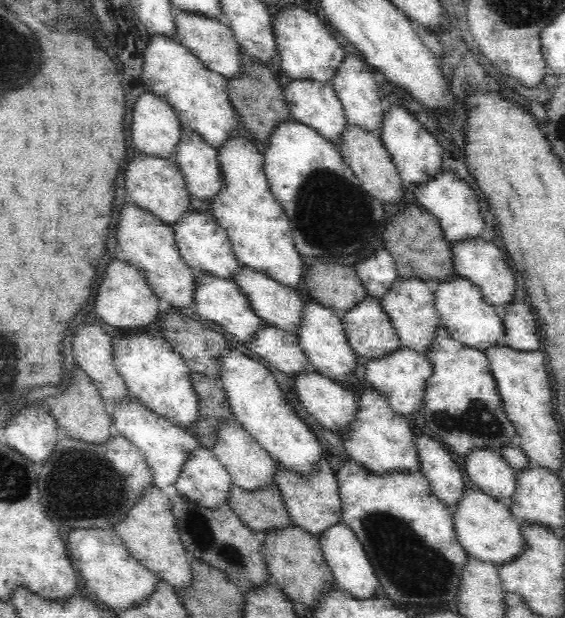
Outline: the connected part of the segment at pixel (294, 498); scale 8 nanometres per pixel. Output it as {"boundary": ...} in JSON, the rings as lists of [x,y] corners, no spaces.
{"boundary":[[[323,456],[313,464],[313,471],[298,473],[280,461],[275,461],[273,483],[279,488],[282,503],[286,506],[290,520],[306,531],[318,535],[331,524],[341,522],[342,506],[333,468]]]}

